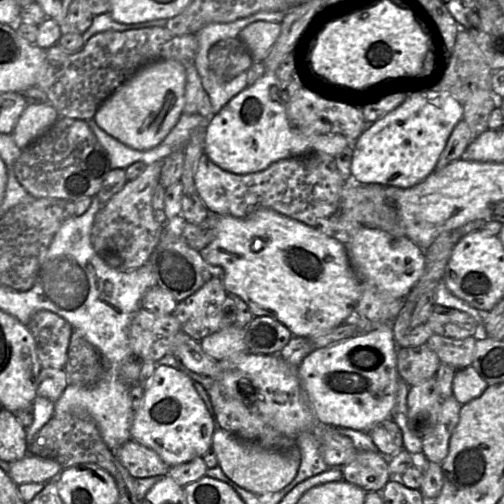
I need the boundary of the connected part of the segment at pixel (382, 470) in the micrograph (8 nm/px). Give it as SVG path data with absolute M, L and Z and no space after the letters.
M357 451L355 456L342 466L342 473L345 481L366 492L381 492L391 477L388 460L378 451Z

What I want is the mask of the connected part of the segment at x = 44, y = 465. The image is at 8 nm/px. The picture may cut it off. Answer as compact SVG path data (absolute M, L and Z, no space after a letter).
M28 453L21 460L11 463L8 475L19 486L27 483L47 483L60 475L62 470L56 460Z

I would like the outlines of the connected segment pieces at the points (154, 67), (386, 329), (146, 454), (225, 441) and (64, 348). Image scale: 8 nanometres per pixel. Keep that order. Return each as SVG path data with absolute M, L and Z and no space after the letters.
M178 61L146 64L122 83L99 107L93 120L103 131L126 146L147 151L159 145L182 115L186 69Z
M391 324L308 354L298 366L303 389L318 421L336 428L369 432L389 416L396 402L399 375Z
M134 439L113 451L116 459L135 478L149 478L168 475L170 467L152 449Z
M217 428L213 435L212 449L226 476L256 494L281 491L294 480L301 464L297 445L284 452L275 451L264 448L258 443L242 440L222 428Z
M49 310L35 312L27 325L32 332L42 368L65 368L73 328L68 321Z

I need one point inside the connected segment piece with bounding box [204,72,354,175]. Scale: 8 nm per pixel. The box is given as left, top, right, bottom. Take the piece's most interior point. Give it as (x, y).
(250, 133)

